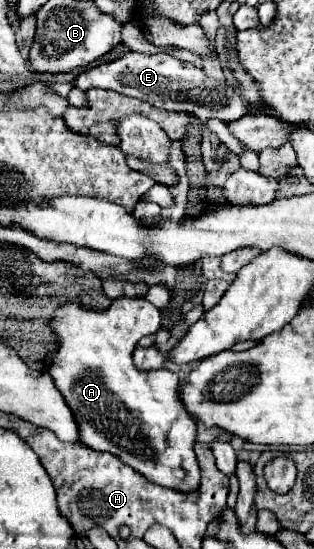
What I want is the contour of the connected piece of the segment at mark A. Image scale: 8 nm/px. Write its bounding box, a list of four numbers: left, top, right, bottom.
[47,298,201,492]

